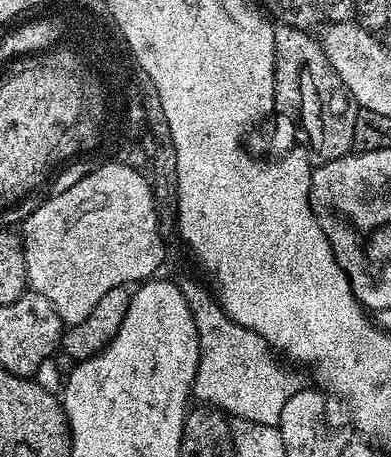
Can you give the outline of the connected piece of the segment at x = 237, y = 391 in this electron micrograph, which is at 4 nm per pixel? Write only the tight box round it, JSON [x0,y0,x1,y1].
[177,277,304,426]

